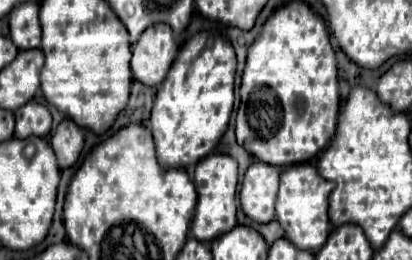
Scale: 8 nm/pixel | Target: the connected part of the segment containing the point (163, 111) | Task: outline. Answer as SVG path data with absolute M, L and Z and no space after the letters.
M202 31L180 47L168 77L158 87L150 117L156 155L162 167L188 169L212 153L230 121L234 103L234 71L234 49L230 41L220 35Z

